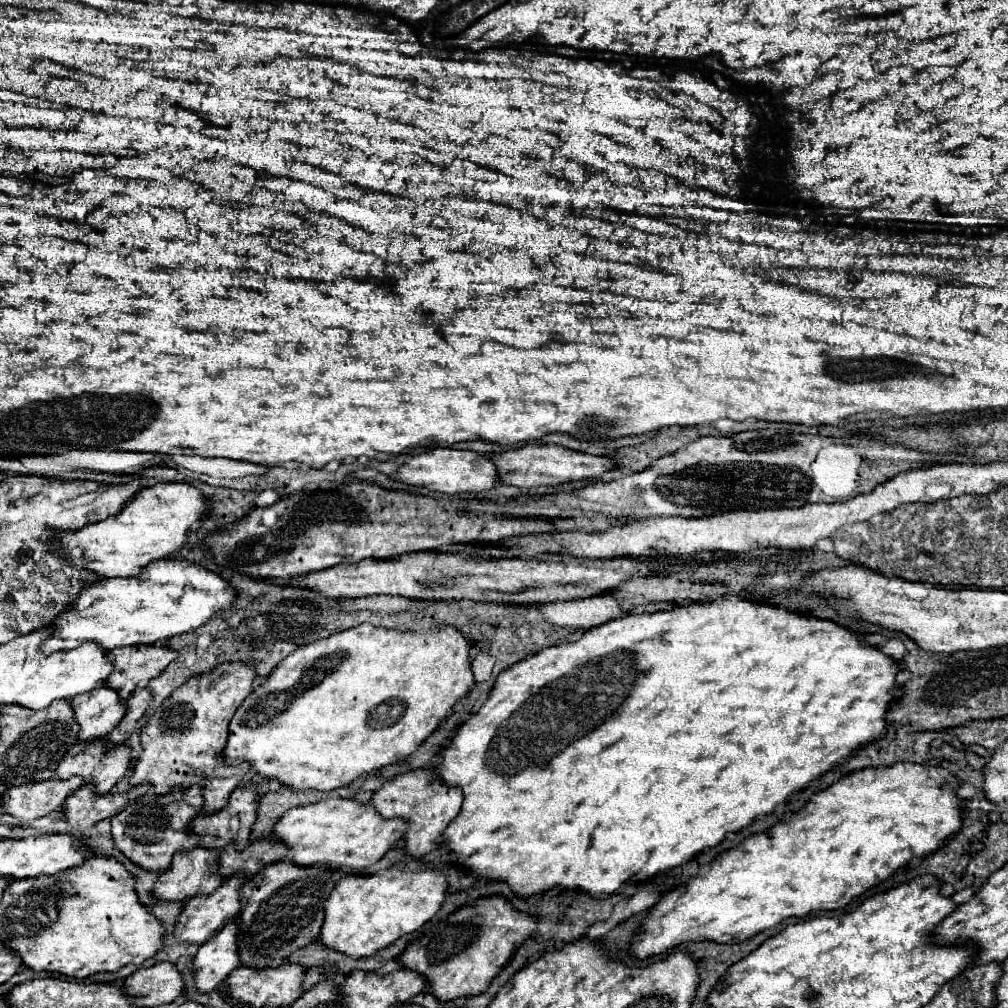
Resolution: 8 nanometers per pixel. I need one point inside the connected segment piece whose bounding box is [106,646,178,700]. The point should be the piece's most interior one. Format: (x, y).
(135, 665)

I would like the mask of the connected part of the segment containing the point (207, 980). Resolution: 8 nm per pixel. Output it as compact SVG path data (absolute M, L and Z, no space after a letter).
M228 922L216 936L210 938L194 958L196 988L200 992L218 990L232 970L240 968L238 954L238 922Z

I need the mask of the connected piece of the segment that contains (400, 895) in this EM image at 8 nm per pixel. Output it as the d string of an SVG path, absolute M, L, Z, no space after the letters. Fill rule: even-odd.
M392 864L376 874L346 874L326 900L326 916L320 942L352 958L372 956L404 934L424 926L442 906L448 894L448 876L438 868L406 870Z

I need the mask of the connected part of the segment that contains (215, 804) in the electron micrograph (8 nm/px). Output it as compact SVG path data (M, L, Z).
M224 662L216 670L190 678L190 682L174 690L142 730L144 754L136 760L132 784L150 782L156 794L168 794L174 788L186 790L186 786L198 784L204 792L204 812L226 806L232 790L242 786L252 772L248 766L226 764L222 752L228 742L228 724L234 712L254 690L254 680L258 678L254 672L256 668L250 662Z

